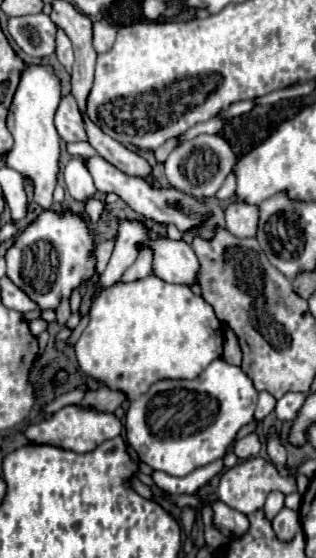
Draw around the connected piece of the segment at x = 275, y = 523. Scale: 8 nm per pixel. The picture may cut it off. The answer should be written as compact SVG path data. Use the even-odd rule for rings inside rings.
M282 508L276 518L272 520L272 528L278 536L280 542L290 542L294 538L294 534L300 530L300 516L294 510Z

